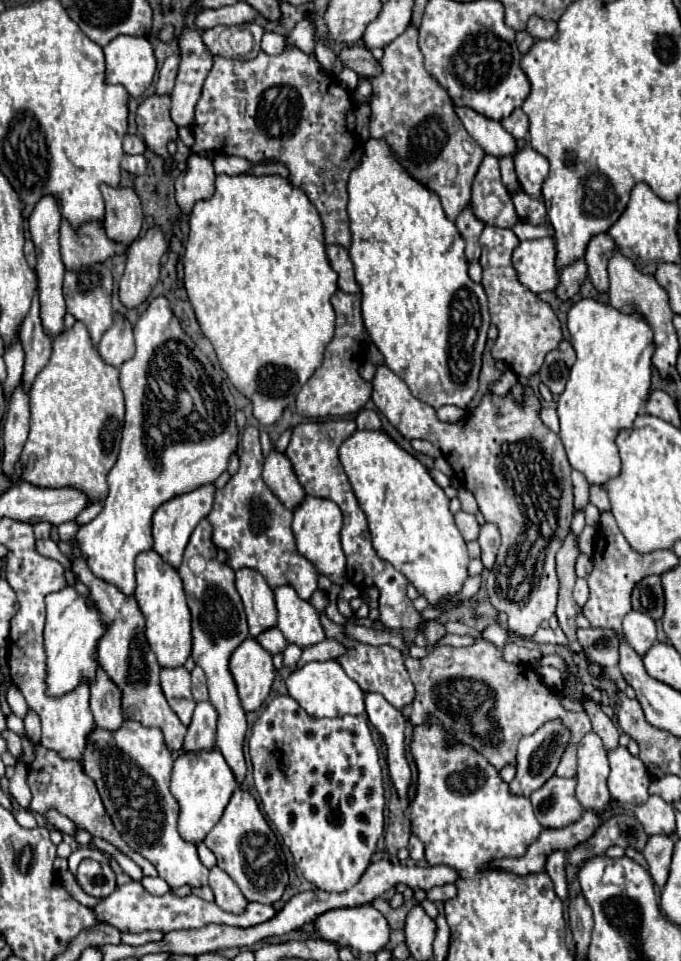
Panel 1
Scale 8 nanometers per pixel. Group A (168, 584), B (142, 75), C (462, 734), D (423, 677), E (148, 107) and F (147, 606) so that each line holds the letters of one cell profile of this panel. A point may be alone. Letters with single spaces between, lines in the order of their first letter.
A F
B
C D
E

